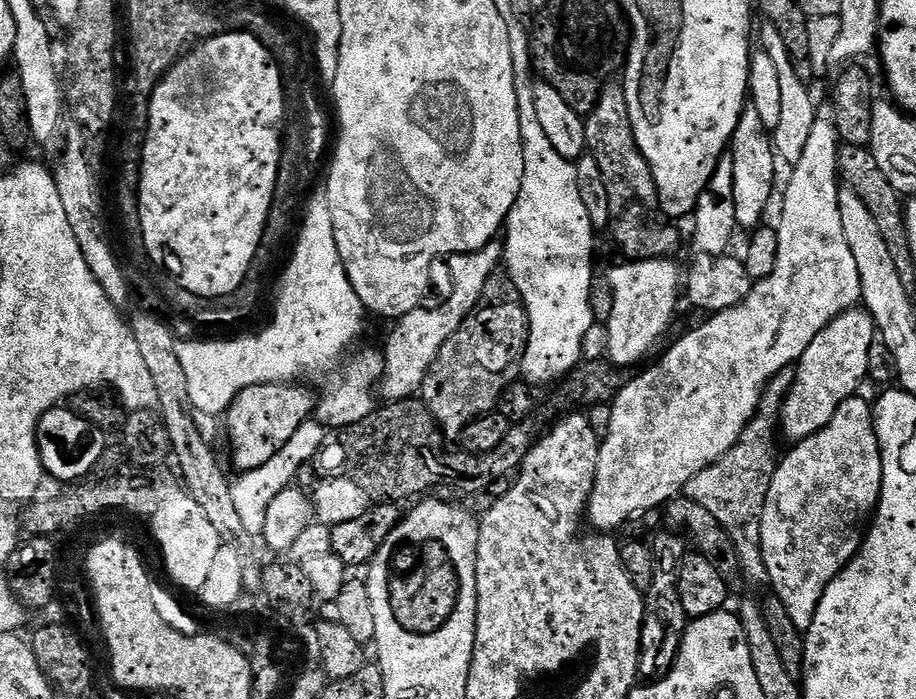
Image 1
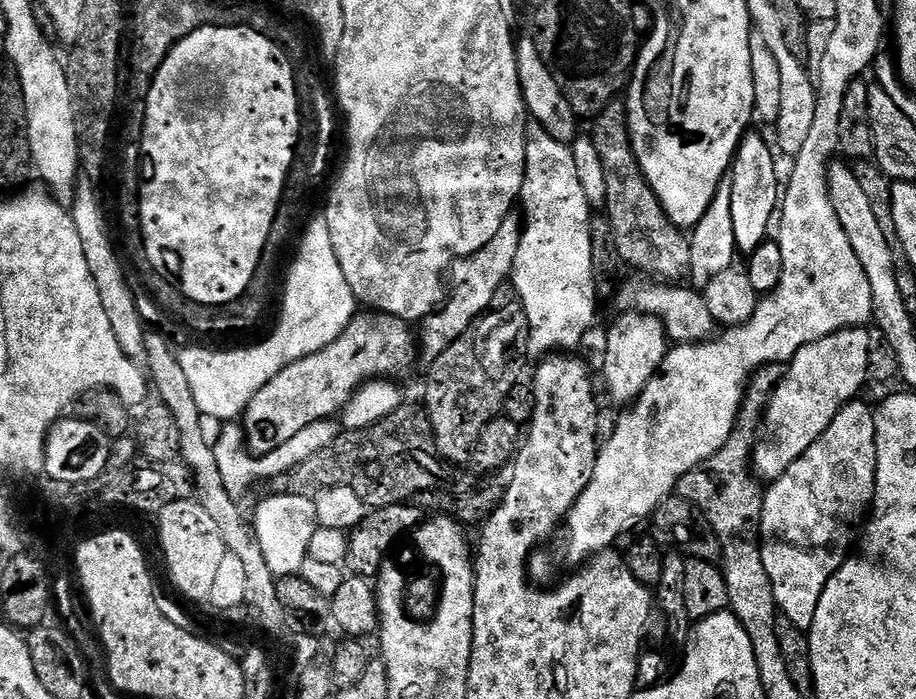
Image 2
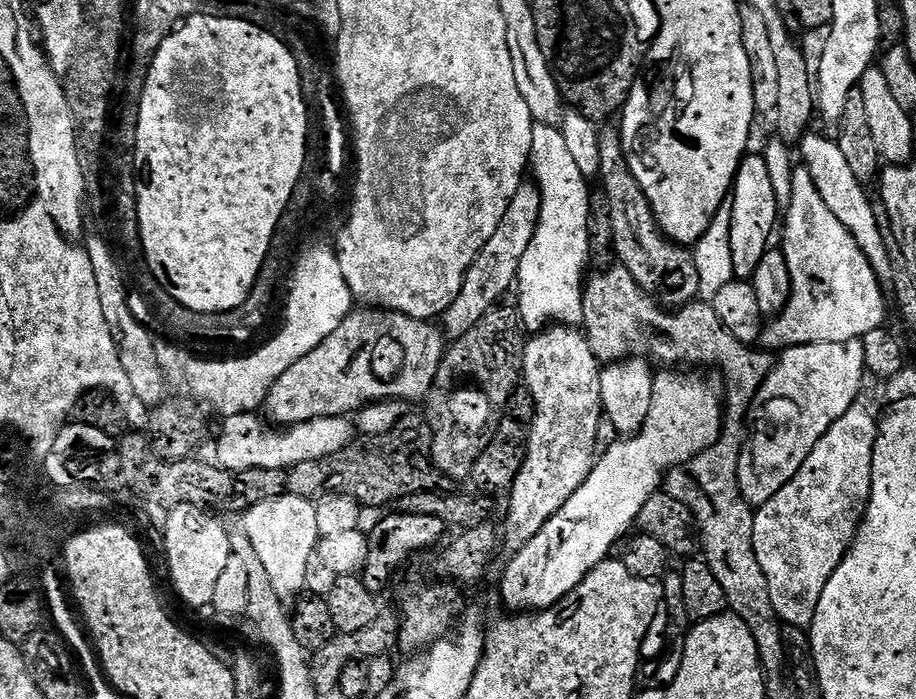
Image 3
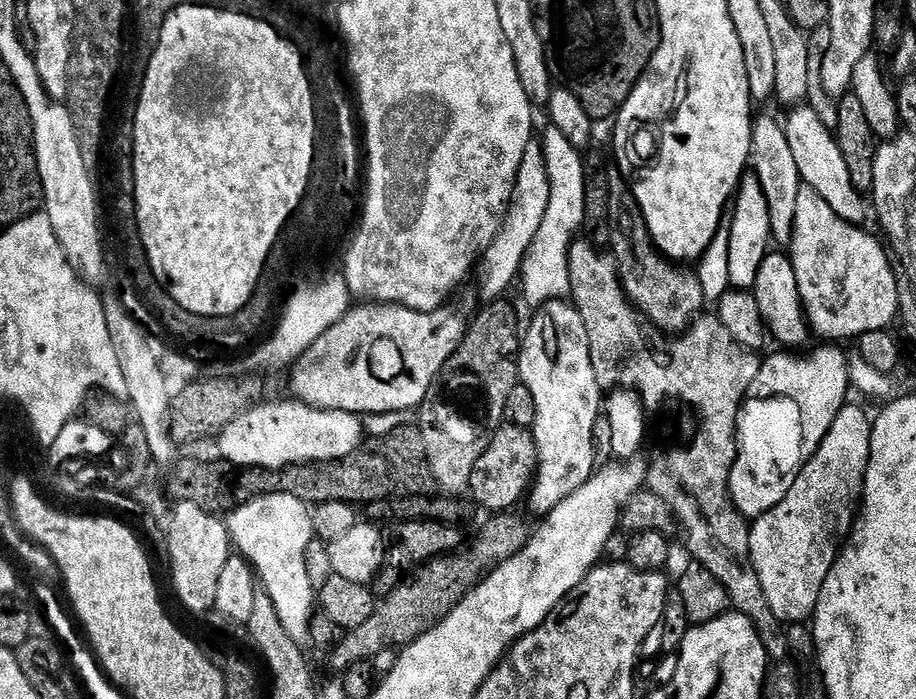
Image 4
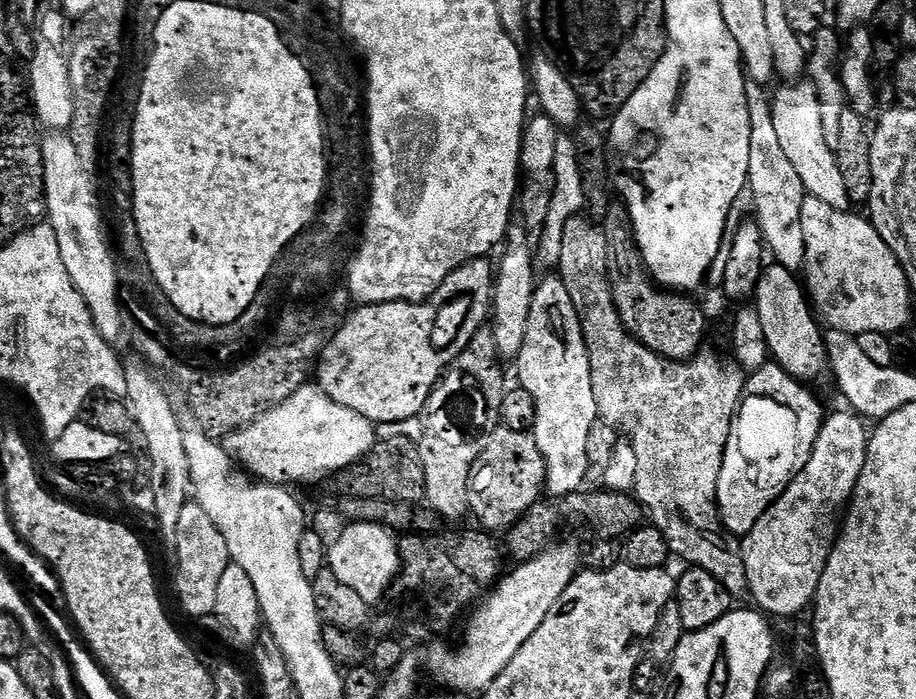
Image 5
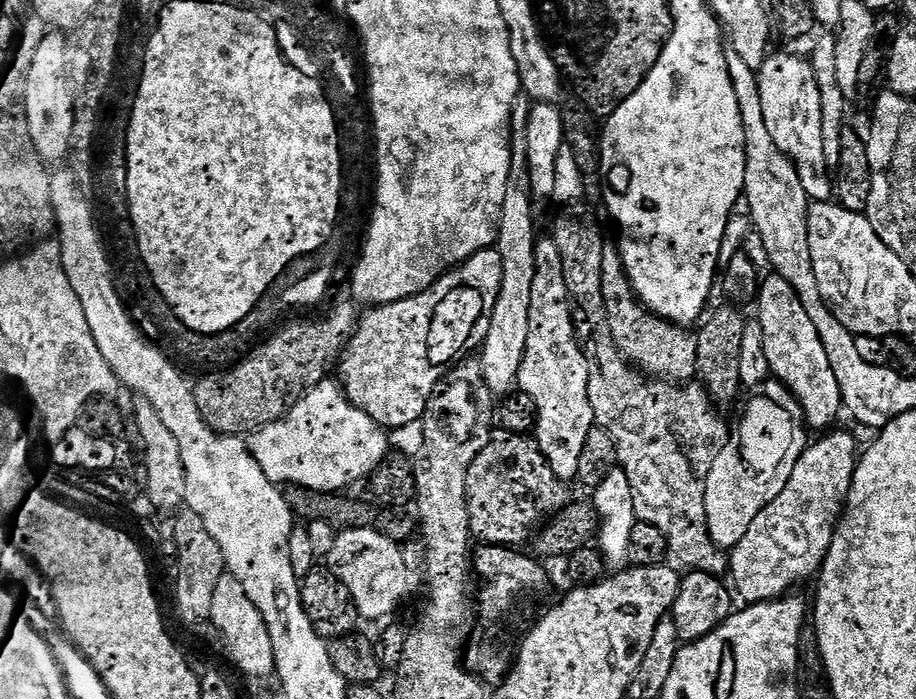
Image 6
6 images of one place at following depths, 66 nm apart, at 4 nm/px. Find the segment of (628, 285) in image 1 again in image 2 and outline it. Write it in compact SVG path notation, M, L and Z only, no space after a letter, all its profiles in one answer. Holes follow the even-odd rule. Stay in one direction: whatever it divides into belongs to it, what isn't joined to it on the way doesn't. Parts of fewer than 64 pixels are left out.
M620 314L616 325L608 332L608 349L604 352L604 384L620 406L631 405L640 397L640 391L660 368L670 351L670 341L664 324L656 316L647 314Z

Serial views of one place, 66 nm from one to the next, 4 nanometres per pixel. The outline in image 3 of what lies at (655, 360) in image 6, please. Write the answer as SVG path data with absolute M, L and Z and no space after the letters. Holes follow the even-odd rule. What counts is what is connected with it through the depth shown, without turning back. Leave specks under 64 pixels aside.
M605 127L600 134L602 150L602 166L598 177L602 182L602 190L610 202L610 222L614 222L614 246L616 260L630 274L634 274L634 282L642 286L642 290L653 296L657 302L673 309L683 304L693 303L699 297L698 266L694 262L692 252L687 247L675 244L660 231L660 223L656 221L654 210L642 190L638 186L638 178L630 170L626 162L624 147L620 141L620 133L615 127Z

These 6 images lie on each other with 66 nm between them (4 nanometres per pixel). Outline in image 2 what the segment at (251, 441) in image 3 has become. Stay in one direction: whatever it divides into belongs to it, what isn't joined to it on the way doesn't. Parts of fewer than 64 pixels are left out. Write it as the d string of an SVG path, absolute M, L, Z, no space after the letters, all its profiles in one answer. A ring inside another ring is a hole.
M335 419L310 422L310 426L306 426L306 430L294 434L294 438L290 438L290 442L278 446L278 450L265 456L258 456L248 451L248 442L244 438L244 430L239 423L228 422L221 428L224 429L217 434L216 440L214 436L212 449L214 458L218 458L218 471L222 473L222 482L226 482L226 490L233 498L241 498L240 496L246 495L251 490L252 484L258 483L259 480L270 482L274 477L288 472L291 468L297 468L299 464L306 462L306 458L314 458L314 454L325 452L332 446L338 435L338 424Z

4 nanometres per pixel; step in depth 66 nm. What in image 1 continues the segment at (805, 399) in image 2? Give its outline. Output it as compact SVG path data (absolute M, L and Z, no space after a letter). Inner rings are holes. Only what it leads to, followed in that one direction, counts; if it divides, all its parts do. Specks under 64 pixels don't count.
M857 306L844 312L834 322L830 322L810 342L804 357L798 362L794 372L792 389L784 399L784 406L778 417L778 428L788 442L799 442L810 438L822 426L834 418L838 406L861 391L860 383L865 383L870 358L870 342L878 335L872 315L863 307Z

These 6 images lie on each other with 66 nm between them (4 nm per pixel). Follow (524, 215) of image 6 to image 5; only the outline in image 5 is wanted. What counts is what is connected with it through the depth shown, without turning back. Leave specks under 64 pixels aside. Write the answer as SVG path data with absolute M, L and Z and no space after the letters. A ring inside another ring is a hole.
M514 220L509 223L505 243L496 268L496 285L493 288L492 329L495 334L495 346L506 360L515 359L525 341L526 327L530 316L530 306L533 305L538 275L534 270L536 260L533 245L530 246L530 232L523 221Z

